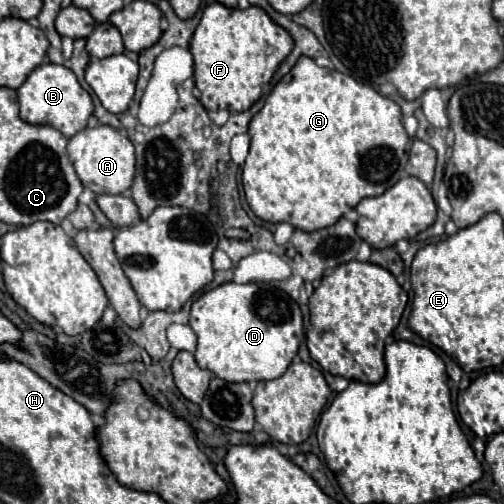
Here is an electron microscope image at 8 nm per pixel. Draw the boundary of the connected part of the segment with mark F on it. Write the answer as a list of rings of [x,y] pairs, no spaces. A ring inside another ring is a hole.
[[[220,2],[208,4],[190,42],[190,52],[194,56],[194,82],[202,92],[200,102],[206,110],[228,110],[232,114],[248,110],[262,96],[262,86],[272,80],[292,46],[292,36],[272,22],[260,6],[240,10],[228,8]]]

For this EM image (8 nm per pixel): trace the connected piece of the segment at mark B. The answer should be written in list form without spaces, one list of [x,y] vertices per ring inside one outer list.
[[[58,64],[38,66],[26,82],[16,90],[20,100],[20,118],[30,124],[46,124],[60,130],[66,138],[72,138],[86,128],[90,114],[94,112],[92,96],[80,86],[74,72]]]

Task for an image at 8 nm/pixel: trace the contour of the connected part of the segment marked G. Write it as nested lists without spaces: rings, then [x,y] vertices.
[[[302,56],[296,66],[274,86],[264,108],[250,122],[250,154],[241,168],[241,183],[252,212],[266,222],[288,222],[312,232],[334,224],[362,198],[380,196],[394,186],[408,162],[410,138],[402,126],[400,106],[380,96],[370,85],[352,76],[320,68]]]

